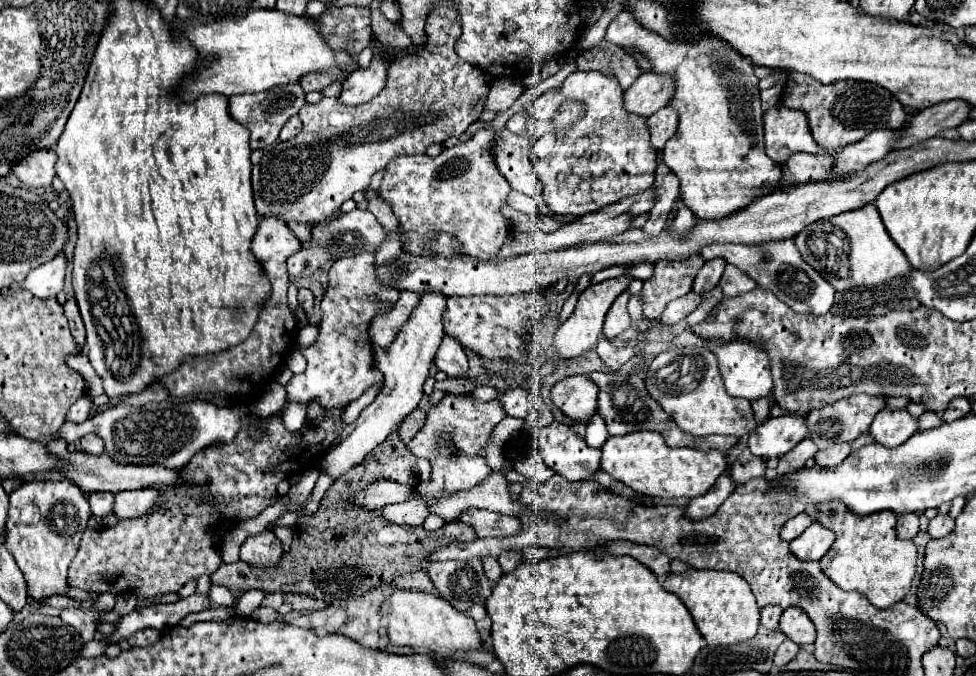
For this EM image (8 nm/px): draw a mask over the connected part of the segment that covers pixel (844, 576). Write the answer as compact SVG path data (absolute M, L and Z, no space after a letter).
M822 502L822 506L814 508L820 510L818 522L836 534L832 548L820 560L822 572L842 590L864 594L876 608L888 608L902 600L916 574L916 546L912 540L896 538L896 514L882 510L878 514L858 518L850 514L842 502Z

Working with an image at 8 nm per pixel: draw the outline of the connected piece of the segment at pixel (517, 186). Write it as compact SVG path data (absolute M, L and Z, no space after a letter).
M502 130L498 146L494 148L494 158L502 176L510 182L514 190L540 198L542 182L534 174L534 164L530 160L532 146L532 140L528 140L526 136Z

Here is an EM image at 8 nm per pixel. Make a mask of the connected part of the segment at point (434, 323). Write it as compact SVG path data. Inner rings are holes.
M422 294L418 308L412 312L412 318L408 324L398 332L394 344L390 348L374 348L374 360L378 370L384 374L384 388L376 396L376 400L366 406L360 414L360 418L352 424L348 424L336 446L324 452L324 456L318 460L320 472L328 472L332 480L336 482L346 470L358 466L362 458L374 446L382 444L382 440L388 438L394 426L398 426L422 400L422 386L428 378L428 368L432 364L432 358L444 338L444 328L442 328L442 312L446 308L446 296L442 294Z

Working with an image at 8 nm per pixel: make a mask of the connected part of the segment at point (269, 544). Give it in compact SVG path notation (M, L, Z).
M270 530L248 538L240 548L240 560L248 562L250 566L256 566L256 568L278 566L282 556L284 556L282 544Z

